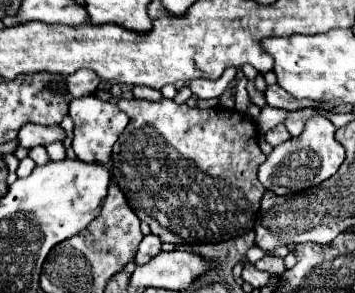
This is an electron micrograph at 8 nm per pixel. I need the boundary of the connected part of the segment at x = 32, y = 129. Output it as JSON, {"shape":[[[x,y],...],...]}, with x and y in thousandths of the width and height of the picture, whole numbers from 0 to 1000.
{"shape":[[[76,420],[59,447],[54,447],[54,481],[59,502],[93,509],[104,495],[138,495],[138,488],[172,488],[183,474],[183,447],[161,427],[161,433],[115,433],[115,427],[93,427]]]}

